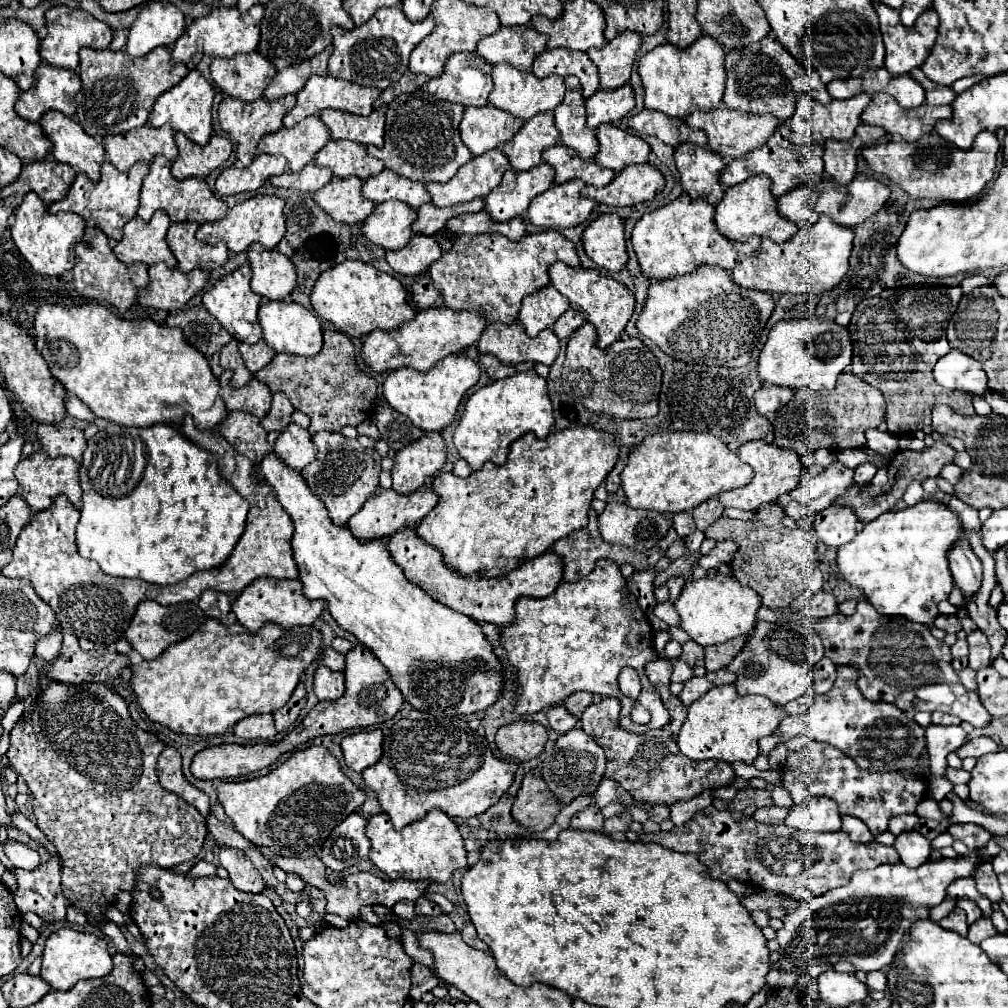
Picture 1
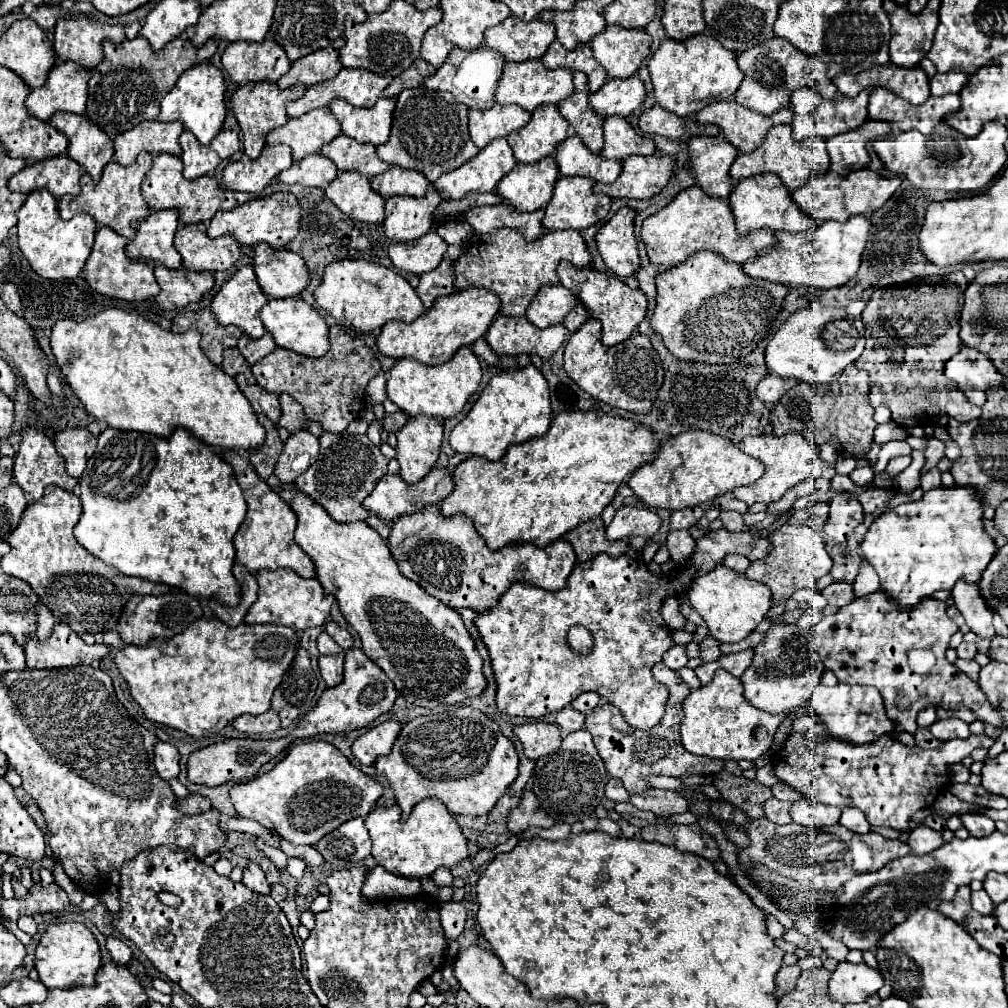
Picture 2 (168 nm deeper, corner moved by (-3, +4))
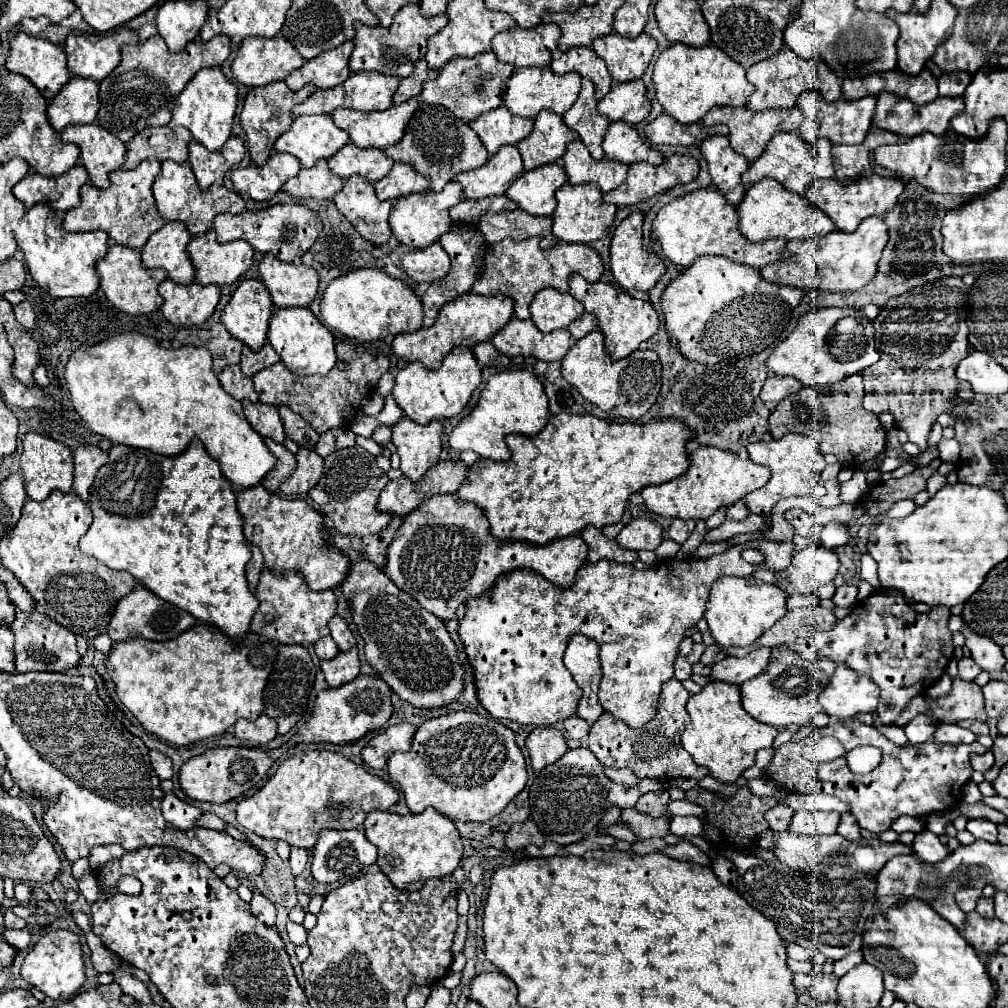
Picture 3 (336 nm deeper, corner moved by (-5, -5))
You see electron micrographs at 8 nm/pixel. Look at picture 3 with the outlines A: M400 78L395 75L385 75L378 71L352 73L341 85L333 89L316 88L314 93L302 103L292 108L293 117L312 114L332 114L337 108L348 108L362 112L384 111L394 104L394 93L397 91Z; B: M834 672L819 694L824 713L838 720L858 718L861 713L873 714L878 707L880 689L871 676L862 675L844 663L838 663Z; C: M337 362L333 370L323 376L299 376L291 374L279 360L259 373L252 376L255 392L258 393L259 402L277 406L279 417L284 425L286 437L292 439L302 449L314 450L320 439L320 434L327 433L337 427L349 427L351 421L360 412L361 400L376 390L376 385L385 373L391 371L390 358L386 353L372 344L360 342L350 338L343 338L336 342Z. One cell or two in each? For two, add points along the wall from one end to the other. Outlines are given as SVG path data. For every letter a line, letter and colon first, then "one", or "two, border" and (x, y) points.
A: one
B: one
C: two, border (277, 406), (285, 404), (304, 418), (319, 434)

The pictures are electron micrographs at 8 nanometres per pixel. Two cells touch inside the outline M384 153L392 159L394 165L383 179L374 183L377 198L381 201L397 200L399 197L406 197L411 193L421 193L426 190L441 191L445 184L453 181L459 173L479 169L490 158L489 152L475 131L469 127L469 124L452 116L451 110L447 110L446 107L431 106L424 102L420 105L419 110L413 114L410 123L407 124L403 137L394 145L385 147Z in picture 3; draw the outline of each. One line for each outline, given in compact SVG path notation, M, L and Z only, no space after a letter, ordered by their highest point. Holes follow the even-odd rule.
M424 102L413 114L403 137L394 145L385 147L384 153L393 162L407 163L428 177L432 191L441 191L459 173L479 169L490 158L489 152L469 124L452 116L451 110L446 107L431 106Z
M394 162L391 171L374 183L374 189L381 201L397 200L411 193L430 190L430 179L407 163Z

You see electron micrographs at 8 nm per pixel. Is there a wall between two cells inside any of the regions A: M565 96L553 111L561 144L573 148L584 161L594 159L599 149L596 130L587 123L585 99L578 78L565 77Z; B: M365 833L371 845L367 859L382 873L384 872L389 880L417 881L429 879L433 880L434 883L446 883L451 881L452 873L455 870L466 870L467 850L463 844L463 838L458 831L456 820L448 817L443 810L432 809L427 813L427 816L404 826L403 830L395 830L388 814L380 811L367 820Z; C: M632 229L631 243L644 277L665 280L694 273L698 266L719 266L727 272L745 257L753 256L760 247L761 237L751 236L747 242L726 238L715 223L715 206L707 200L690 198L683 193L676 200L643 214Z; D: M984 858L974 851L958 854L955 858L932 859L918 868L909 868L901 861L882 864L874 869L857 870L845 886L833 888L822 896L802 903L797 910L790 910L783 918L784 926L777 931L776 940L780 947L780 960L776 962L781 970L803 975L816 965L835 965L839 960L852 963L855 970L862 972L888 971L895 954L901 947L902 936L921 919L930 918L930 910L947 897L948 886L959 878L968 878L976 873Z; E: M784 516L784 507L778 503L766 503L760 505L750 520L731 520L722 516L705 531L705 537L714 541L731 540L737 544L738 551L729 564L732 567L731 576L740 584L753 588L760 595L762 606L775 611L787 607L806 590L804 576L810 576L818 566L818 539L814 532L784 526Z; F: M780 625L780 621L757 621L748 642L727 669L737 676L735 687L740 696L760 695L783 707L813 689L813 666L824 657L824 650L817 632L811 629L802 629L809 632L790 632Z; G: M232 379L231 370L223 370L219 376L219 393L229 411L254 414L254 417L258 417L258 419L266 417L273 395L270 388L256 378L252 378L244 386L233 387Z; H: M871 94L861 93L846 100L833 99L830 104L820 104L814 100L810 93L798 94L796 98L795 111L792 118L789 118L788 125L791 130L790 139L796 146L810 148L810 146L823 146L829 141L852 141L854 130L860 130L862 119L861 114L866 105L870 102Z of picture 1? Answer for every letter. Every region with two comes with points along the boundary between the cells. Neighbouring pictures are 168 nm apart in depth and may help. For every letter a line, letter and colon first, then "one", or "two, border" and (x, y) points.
A: one
B: one
C: one
D: one
E: one
F: one
G: one
H: one

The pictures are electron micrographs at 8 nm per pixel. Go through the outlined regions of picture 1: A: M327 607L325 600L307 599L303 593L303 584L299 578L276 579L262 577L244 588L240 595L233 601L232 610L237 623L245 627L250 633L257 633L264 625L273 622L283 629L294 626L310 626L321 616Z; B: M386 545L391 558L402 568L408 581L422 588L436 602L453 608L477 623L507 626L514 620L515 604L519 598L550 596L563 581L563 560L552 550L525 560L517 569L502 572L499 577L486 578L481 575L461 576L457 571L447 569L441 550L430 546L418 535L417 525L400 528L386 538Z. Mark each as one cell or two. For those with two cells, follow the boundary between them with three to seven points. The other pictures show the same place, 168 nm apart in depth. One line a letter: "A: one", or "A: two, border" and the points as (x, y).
A: one
B: one

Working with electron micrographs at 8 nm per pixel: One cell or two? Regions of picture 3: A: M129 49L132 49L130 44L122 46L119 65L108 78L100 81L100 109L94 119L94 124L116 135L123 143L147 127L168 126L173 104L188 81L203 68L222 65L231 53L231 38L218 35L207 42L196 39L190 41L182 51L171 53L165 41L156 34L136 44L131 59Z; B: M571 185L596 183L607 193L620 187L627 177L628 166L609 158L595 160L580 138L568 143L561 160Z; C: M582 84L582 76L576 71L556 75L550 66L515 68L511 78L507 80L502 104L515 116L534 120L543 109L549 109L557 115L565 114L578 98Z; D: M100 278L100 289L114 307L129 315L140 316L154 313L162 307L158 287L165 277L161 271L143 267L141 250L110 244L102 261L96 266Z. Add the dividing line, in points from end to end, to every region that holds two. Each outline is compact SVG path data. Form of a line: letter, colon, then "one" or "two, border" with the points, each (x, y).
A: one
B: one
C: one
D: one

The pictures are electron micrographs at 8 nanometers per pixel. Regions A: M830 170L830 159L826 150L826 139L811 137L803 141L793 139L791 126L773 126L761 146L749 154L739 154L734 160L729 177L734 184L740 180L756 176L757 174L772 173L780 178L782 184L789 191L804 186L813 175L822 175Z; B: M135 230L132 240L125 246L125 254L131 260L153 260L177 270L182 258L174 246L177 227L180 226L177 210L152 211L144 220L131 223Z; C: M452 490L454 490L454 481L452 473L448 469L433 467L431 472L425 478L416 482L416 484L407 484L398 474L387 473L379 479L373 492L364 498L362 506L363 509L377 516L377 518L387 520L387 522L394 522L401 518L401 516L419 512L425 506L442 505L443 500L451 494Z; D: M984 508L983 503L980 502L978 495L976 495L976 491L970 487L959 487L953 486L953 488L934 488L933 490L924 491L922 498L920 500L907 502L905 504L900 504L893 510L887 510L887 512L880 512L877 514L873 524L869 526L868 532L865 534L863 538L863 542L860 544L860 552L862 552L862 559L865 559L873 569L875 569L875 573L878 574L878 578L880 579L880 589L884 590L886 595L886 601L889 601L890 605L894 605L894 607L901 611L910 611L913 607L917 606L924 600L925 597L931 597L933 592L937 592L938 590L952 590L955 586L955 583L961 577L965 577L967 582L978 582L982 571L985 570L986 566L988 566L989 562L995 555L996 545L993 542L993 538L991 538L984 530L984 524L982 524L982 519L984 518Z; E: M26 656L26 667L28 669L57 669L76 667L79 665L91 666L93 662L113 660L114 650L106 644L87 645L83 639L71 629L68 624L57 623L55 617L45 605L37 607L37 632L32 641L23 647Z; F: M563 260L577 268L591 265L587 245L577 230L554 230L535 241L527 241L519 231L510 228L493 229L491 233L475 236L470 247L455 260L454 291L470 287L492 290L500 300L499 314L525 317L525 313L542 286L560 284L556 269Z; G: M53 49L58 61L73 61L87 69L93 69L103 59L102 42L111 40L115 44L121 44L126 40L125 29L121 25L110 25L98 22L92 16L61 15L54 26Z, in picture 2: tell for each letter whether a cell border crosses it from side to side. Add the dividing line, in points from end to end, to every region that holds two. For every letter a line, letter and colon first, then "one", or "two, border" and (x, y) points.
A: one
B: one
C: one
D: one
E: two, border (57, 623), (46, 640), (40, 640), (35, 637)
F: one
G: one

